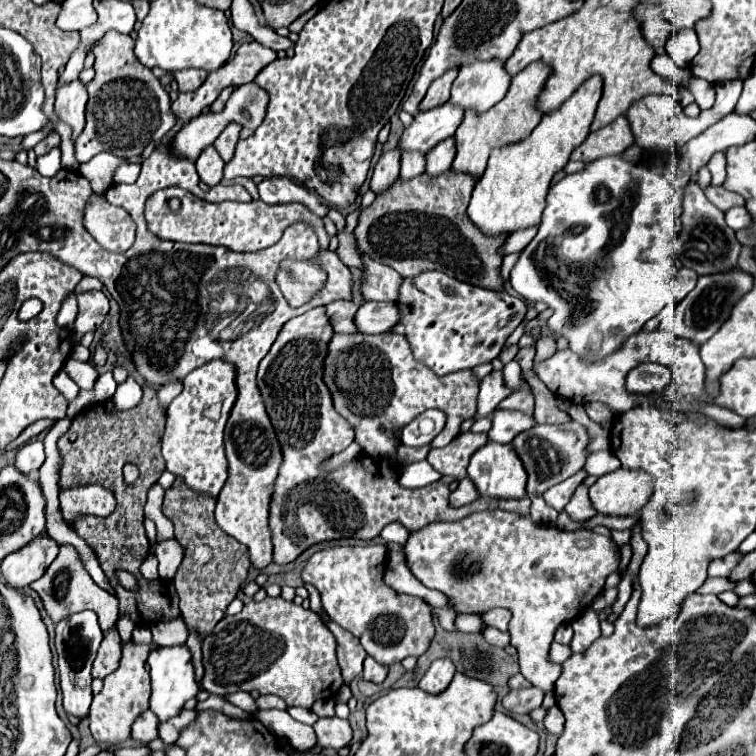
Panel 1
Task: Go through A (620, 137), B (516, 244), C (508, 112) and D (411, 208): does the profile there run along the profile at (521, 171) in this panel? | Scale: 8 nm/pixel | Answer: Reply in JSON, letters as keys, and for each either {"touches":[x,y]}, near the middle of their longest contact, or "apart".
{"A":{"touches":[578,145]},"B":{"touches":[521,229]},"C":{"touches":[508,145]},"D":{"touches":[474,224]}}

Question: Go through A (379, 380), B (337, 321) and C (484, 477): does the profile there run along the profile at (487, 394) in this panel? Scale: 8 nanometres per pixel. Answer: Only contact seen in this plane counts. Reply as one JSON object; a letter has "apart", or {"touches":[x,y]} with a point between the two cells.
{"A":{"touches":[477,397]},"B":"apart","C":"apart"}

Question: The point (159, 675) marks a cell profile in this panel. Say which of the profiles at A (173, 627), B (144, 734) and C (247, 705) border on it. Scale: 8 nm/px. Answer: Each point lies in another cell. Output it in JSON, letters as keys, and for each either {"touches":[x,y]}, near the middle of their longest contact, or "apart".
{"A":{"touches":[170,645]},"B":{"touches":[155,715]},"C":"apart"}

